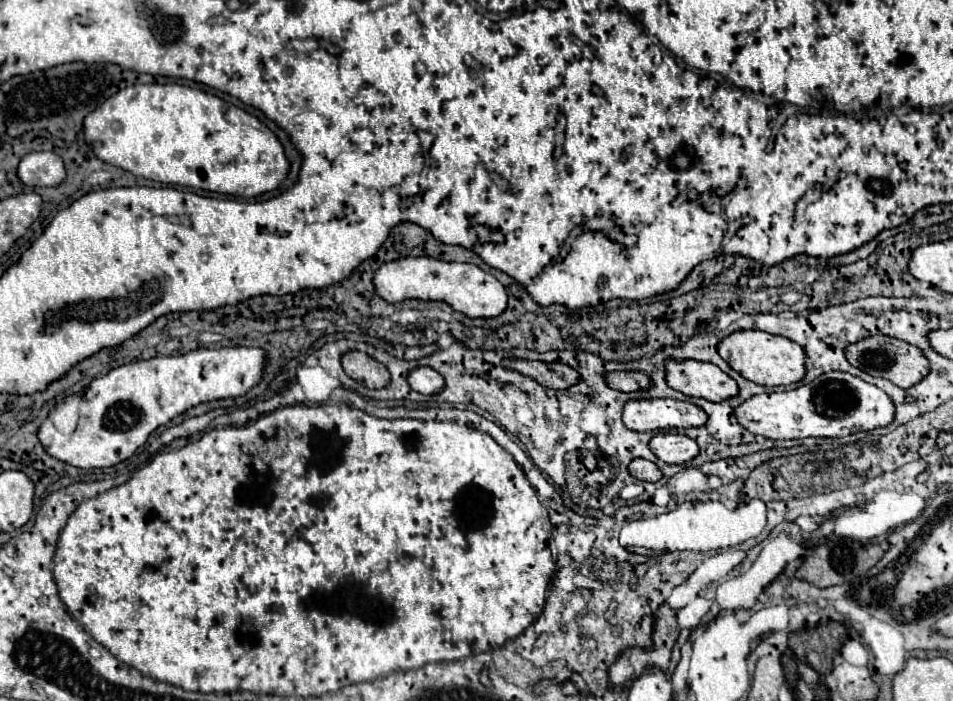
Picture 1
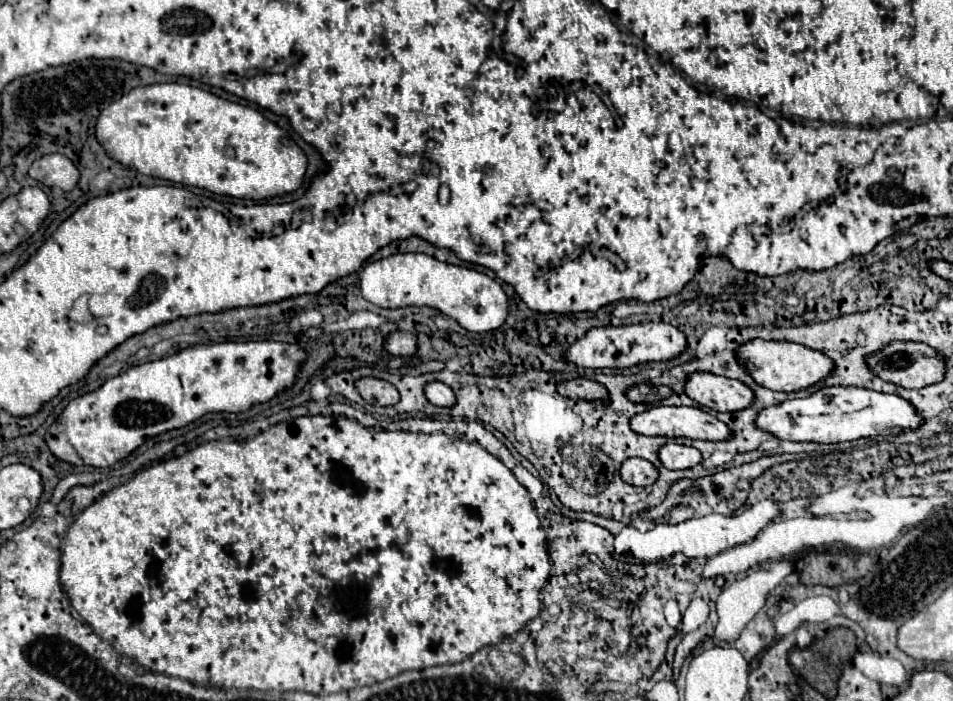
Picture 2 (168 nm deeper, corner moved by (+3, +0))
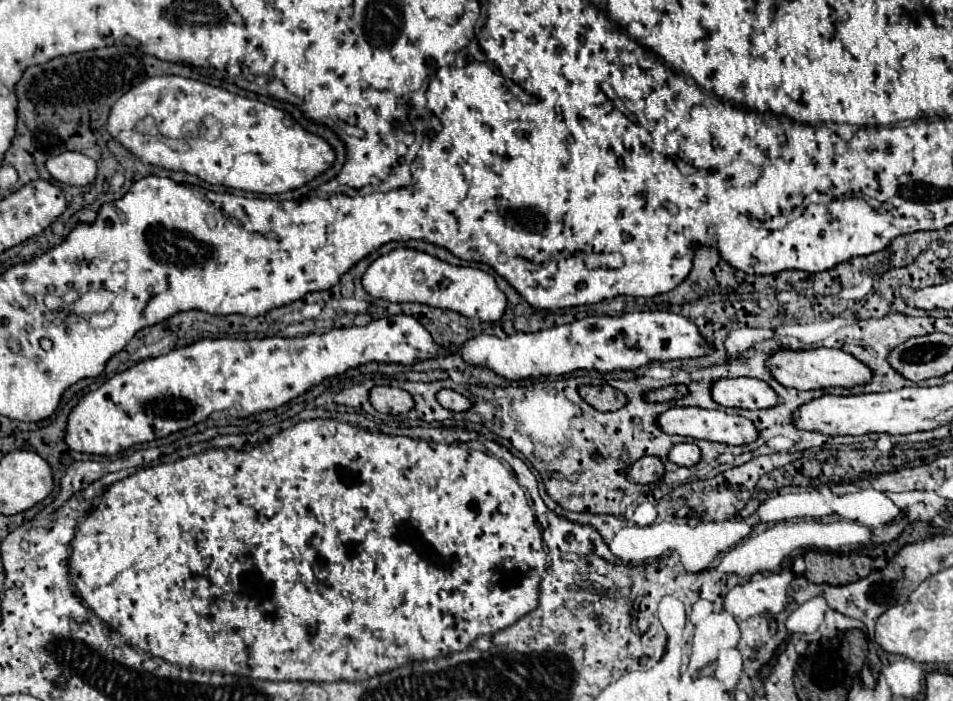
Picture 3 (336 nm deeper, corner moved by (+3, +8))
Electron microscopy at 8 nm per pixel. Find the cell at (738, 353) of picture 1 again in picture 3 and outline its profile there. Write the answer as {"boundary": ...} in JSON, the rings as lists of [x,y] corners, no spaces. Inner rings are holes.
{"boundary":[[[778,348],[770,354],[766,362],[772,376],[782,384],[796,390],[816,390],[816,388],[854,388],[866,378],[870,378],[870,368],[862,366],[852,354],[846,354],[842,350],[834,348],[812,348],[812,350],[790,350],[790,348]]]}

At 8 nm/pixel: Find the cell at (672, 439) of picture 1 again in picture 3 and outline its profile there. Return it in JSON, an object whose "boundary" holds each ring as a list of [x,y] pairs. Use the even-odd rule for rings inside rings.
{"boundary":[[[694,442],[674,444],[668,452],[668,460],[678,466],[694,466],[700,460],[700,448]]]}

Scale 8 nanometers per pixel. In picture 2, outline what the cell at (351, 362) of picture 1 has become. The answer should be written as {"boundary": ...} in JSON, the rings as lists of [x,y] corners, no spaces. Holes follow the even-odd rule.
{"boundary":[[[360,378],[356,382],[360,396],[374,406],[394,406],[398,402],[398,390],[384,380],[376,378]]]}

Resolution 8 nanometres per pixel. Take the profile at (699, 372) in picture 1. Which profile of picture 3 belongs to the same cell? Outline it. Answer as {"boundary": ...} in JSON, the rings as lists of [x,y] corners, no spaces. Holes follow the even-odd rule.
{"boundary":[[[720,378],[712,382],[712,400],[726,408],[770,408],[778,402],[776,392],[756,378]]]}

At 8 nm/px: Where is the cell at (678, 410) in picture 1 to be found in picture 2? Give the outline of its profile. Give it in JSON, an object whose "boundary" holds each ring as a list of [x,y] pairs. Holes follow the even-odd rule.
{"boundary":[[[656,406],[650,408],[642,414],[636,414],[630,420],[630,426],[634,432],[644,434],[644,436],[668,436],[668,438],[690,438],[690,440],[714,440],[714,442],[724,442],[730,440],[730,428],[720,422],[714,414],[704,412],[696,406],[686,408],[686,406]]]}

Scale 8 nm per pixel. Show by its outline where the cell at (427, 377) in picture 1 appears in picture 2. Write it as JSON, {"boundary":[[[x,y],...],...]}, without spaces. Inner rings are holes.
{"boundary":[[[432,382],[426,386],[426,398],[434,404],[434,406],[442,406],[442,408],[450,408],[456,402],[454,392],[442,384],[442,382]]]}

